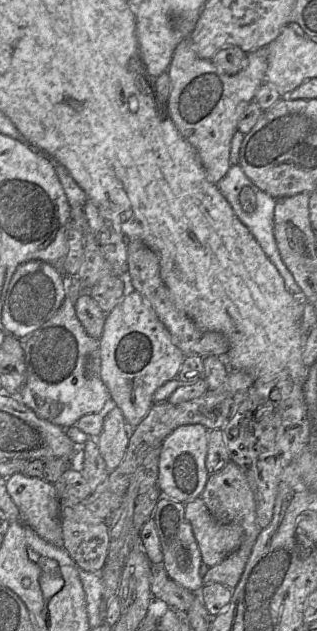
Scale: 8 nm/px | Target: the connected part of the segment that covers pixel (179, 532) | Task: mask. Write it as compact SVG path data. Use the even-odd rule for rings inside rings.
M163 495L156 504L152 518L160 539L163 553L162 564L168 575L188 590L200 592L203 577L201 577L199 569L203 561L191 523L185 515L185 504Z

